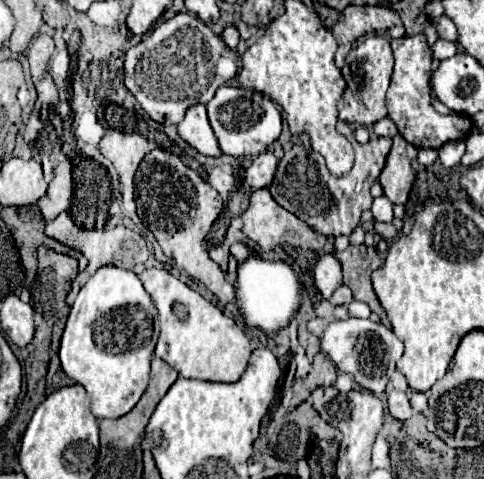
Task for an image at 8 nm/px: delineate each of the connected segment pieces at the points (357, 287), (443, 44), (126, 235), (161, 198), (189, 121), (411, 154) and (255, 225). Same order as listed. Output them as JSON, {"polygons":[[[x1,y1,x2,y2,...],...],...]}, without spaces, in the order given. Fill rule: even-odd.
{"polygons":[[[363,244,363,246,349,246,343,252,333,252,333,256,343,266,343,284,347,284,353,290,353,298,359,302,365,302,371,308,371,312,379,314,381,322,385,326,389,326,385,310,379,304,377,294,375,294,373,284,371,284,371,272,383,264,377,250,367,248]],[[437,40,437,42,431,46,431,50,433,50,433,56,435,56,435,58,439,58,439,60,445,60,445,58,451,58,451,56,455,56,455,52,457,52,457,42]],[[67,212,59,214,53,222,49,222,49,224,45,226,45,234,47,234,49,238,53,238,53,240,59,240,61,244,65,244,65,246,69,246,69,248,73,248,73,250,79,250,79,252,85,254,85,258,89,260,89,266,81,272,81,278,78,276,72,283,71,290,66,298,66,302,70,307,73,305,80,288,99,268,105,266,105,264,115,264,117,268,127,268,127,270,131,270,131,268,135,266,135,256,137,256,137,252,145,248,145,240,143,240,139,234,135,234,133,230,127,230,125,226,117,226,117,228,113,228,113,230,83,230,83,228,79,228,79,226,69,218]],[[155,148,143,158,143,164,139,164,139,172,135,174,135,202,139,216,157,238,165,256,193,280,205,284,205,288,219,298,219,306,233,304,235,288,227,284,225,274,203,248,203,240,209,234,211,224,223,210,221,196,197,172,187,168,179,156]],[[177,14,153,28,137,46,127,50,123,59,123,80,127,90,155,122,163,126,177,124,179,136,191,148,205,156,221,156,203,106,215,96,219,86,237,74,237,52,227,48,221,36,217,36,197,16]],[[403,136,393,138,393,148,387,156,387,164,379,176,379,182,385,190,385,196,393,204,405,204,415,182,415,170,411,160,417,158,417,148,403,140]],[[267,188,255,190,251,194,251,202,249,208,241,214,243,220,243,234,247,238,251,238,253,242,257,242,261,246,263,252,273,250,277,244,289,244,293,248,303,248,303,250,313,250,313,252,321,252,321,248,327,242,327,236,315,232,313,228,309,228,303,220,299,220,295,214,287,212,285,208,281,208,269,194]]]}

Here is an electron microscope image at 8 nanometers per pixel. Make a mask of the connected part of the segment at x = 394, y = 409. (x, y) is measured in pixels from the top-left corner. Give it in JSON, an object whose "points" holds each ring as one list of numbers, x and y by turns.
{"points":[[391,392,387,404,389,404,389,414,395,420,405,422,407,418,411,418,411,406,409,406,409,400,407,400,405,392]]}

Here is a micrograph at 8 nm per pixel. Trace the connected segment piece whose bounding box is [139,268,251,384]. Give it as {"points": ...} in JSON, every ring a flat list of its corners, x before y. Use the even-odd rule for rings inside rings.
{"points":[[147,268,139,278,159,310,161,334,155,346,155,356,165,360,183,378,225,384,237,382,247,368,251,344,235,320,227,318,217,306,171,276,165,268]]}

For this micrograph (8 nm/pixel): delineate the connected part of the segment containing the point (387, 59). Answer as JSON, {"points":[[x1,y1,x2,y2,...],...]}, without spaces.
{"points":[[367,36,365,40,357,42,347,54,345,66,341,68,341,74,347,86,339,100,339,118,345,122,361,124,361,126,373,126,375,122,383,120,387,116,385,94,389,88,391,72,393,72,393,54,391,54,391,46,387,38]]}

